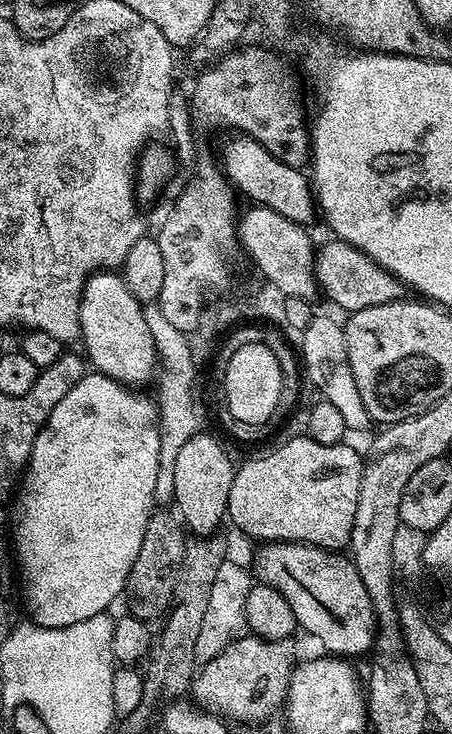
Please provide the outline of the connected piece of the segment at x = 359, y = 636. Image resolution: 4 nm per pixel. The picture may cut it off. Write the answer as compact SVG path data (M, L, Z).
M277 540L275 542L264 542L259 545L260 548L256 552L256 572L254 568L254 576L261 584L269 584L274 586L274 590L278 590L278 594L282 594L282 598L286 598L286 602L290 602L290 610L294 610L294 618L297 625L301 629L305 628L318 643L321 644L325 653L341 658L353 658L352 656L360 656L363 652L371 653L376 642L376 611L372 605L370 594L366 594L366 586L362 586L362 578L358 578L358 570L352 565L351 559L347 555L341 554L336 550L327 548L319 548L313 544L299 544L298 542L290 542L289 540Z

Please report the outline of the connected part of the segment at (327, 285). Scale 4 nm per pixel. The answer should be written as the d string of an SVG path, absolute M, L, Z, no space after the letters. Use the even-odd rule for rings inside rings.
M328 238L324 245L314 252L314 269L319 291L328 295L332 304L337 304L344 314L366 310L370 306L382 306L394 302L405 295L405 285L391 276L385 268L380 268L363 250L350 246L345 240Z

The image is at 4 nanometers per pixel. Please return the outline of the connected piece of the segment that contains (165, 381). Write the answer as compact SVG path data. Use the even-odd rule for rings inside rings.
M153 302L144 305L146 326L150 326L150 334L156 343L158 357L158 380L160 376L160 453L158 454L158 482L156 483L157 501L172 500L174 494L174 462L178 458L178 450L190 442L192 436L205 431L204 400L200 397L200 372L196 369L196 356L192 353L193 345L189 337L178 326L174 326L162 314L159 303Z

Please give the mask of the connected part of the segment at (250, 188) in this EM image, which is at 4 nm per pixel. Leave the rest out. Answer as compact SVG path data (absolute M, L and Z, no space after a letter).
M243 134L233 137L233 140L225 142L218 164L237 193L245 192L253 205L274 210L274 214L282 214L282 218L290 218L290 222L301 226L308 226L312 219L317 219L318 209L312 185L301 169L283 164L254 138Z

